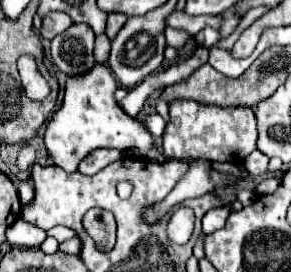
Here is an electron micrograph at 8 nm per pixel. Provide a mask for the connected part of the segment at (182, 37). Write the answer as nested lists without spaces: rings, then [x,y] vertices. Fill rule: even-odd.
[[[170,27],[164,33],[166,33],[166,45],[174,47],[174,49],[178,49],[178,45],[182,45],[182,41],[186,41],[186,37],[190,37],[188,33],[178,31],[178,29],[170,29]]]

